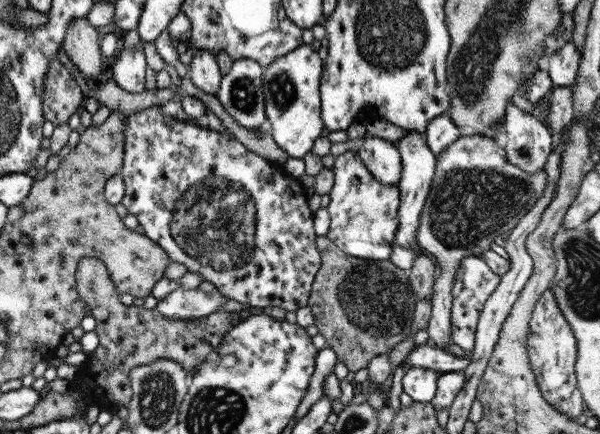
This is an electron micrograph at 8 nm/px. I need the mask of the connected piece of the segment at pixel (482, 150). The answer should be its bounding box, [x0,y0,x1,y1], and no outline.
[416,136,548,350]

